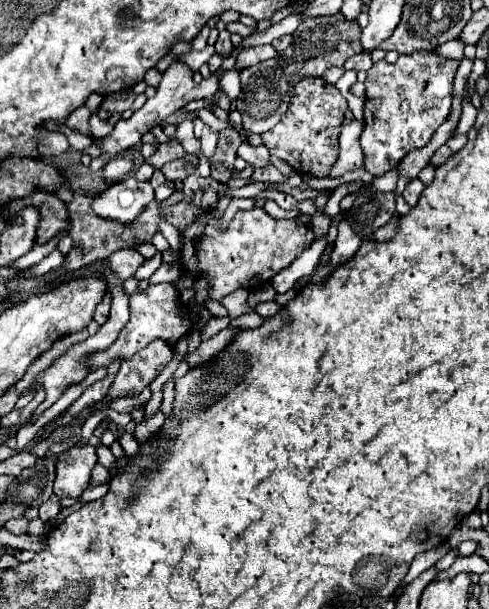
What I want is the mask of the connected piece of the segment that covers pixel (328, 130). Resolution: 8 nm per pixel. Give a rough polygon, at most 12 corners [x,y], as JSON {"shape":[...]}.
{"shape":[[320,77],[294,87],[262,135],[270,155],[324,177],[348,103]]}

